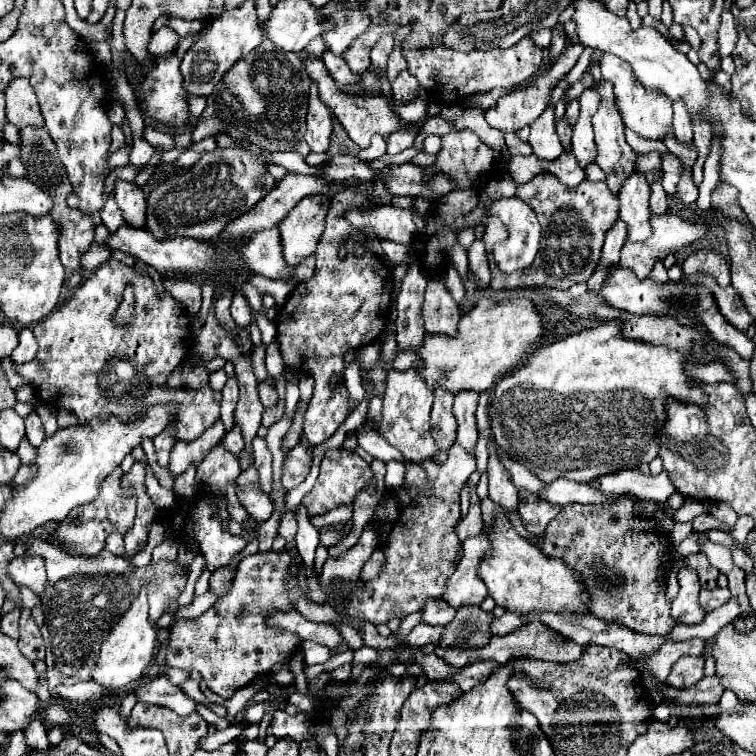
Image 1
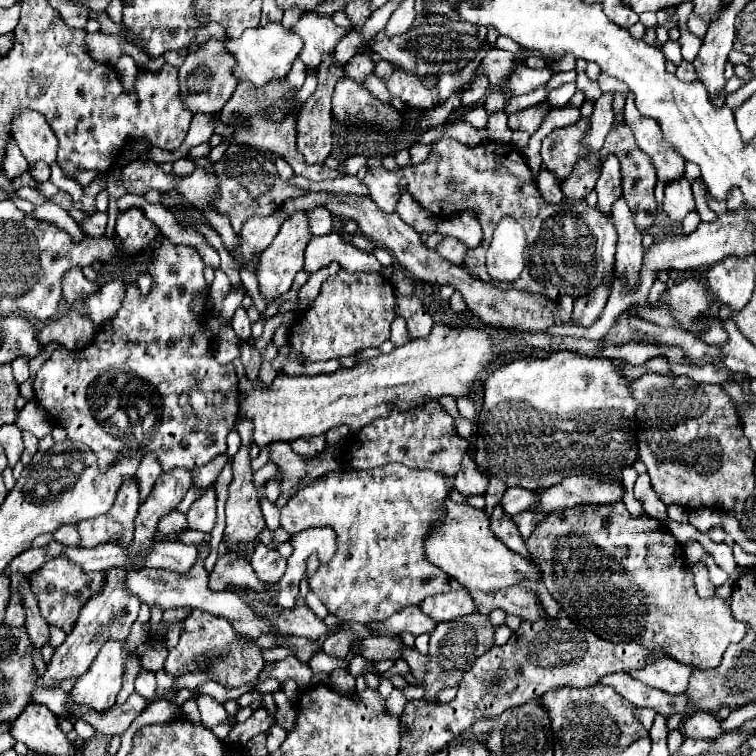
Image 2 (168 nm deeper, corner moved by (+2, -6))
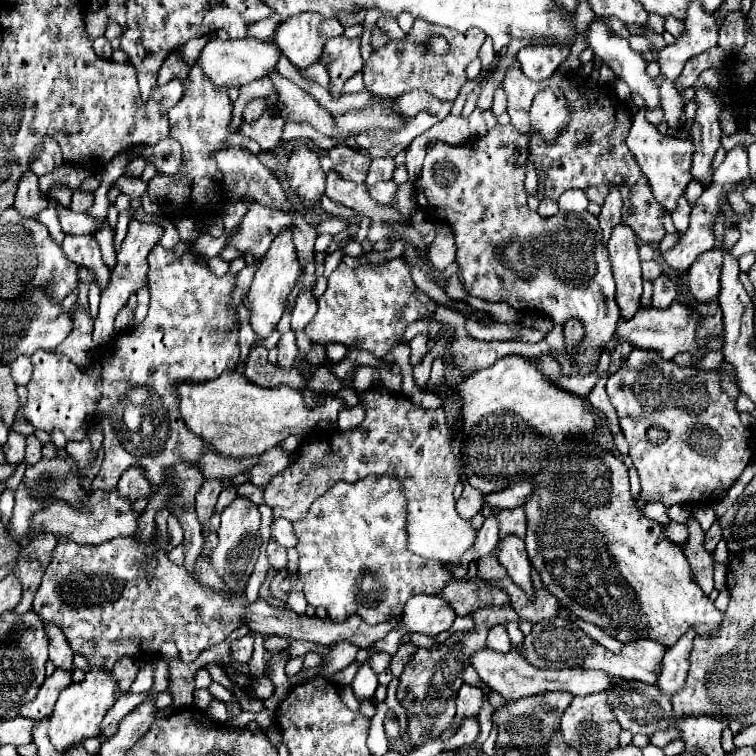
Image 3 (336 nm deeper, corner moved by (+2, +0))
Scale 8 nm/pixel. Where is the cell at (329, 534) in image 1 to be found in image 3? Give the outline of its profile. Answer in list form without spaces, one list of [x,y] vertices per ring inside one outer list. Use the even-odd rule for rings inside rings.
[[[288,577],[290,583],[292,583],[292,591],[288,593],[288,599],[286,599],[286,607],[296,611],[296,613],[304,613],[306,611],[306,599],[304,599],[304,593],[302,593],[302,585],[300,585],[300,579],[298,577]]]

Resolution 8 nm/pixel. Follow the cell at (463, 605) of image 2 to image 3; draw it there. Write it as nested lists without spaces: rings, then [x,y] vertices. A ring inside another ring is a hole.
[[[416,595],[408,599],[408,605],[404,605],[402,613],[402,623],[388,633],[388,637],[376,641],[368,653],[367,660],[374,653],[388,653],[396,655],[402,639],[406,635],[428,635],[436,637],[442,631],[448,631],[456,619],[456,613],[450,609],[450,605],[438,595]]]

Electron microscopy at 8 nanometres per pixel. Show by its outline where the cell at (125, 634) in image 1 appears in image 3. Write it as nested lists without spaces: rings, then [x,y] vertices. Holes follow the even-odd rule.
[[[92,667],[92,671],[86,673],[86,679],[82,683],[72,683],[68,689],[64,689],[64,693],[60,693],[54,711],[50,713],[50,727],[48,727],[48,737],[58,753],[66,753],[68,749],[80,745],[84,739],[100,735],[100,723],[106,711],[114,705],[116,687],[118,683],[112,677],[112,673]]]

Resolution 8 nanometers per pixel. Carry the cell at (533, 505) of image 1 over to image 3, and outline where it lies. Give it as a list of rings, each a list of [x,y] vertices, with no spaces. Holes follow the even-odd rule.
[[[522,507],[516,509],[504,509],[496,515],[498,519],[498,529],[500,529],[500,539],[504,539],[506,535],[516,535],[516,537],[524,537],[526,535],[526,517]]]

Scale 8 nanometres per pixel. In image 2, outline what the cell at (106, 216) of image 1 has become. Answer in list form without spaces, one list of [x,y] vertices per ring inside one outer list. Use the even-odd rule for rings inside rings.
[[[96,211],[94,215],[90,215],[84,223],[82,223],[82,231],[90,237],[102,237],[106,231],[106,223],[108,223],[108,215]]]

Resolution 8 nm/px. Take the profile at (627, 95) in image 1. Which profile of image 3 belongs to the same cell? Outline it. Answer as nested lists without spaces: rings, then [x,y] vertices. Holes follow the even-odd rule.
[[[640,109],[634,117],[632,117],[632,129],[630,135],[626,139],[626,145],[632,153],[632,157],[636,159],[638,167],[642,169],[642,173],[648,177],[648,183],[652,187],[654,199],[666,207],[668,211],[674,211],[678,205],[678,199],[684,195],[688,183],[692,181],[692,155],[694,155],[694,143],[692,141],[682,141],[676,137],[664,137],[658,133],[658,129],[646,121],[644,117],[644,109]]]

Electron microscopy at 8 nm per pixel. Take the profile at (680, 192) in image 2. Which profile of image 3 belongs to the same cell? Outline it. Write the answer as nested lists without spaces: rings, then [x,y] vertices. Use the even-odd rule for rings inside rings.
[[[682,197],[682,199],[678,201],[678,209],[672,213],[674,227],[676,227],[680,233],[686,233],[686,229],[688,229],[688,213],[690,213],[690,205],[688,205],[686,197]]]

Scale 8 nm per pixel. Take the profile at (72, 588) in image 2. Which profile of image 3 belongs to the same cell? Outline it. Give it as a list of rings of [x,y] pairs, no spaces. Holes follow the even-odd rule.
[[[64,537],[58,539],[58,545],[52,555],[52,563],[48,565],[42,585],[34,597],[34,611],[46,621],[62,629],[66,635],[74,655],[86,657],[86,661],[94,667],[104,667],[112,671],[114,663],[122,657],[132,657],[132,659],[148,659],[152,655],[158,655],[160,645],[164,641],[174,641],[180,651],[180,659],[184,663],[192,663],[204,649],[222,643],[234,629],[240,625],[246,625],[250,631],[260,633],[260,635],[278,635],[278,637],[288,637],[288,639],[304,639],[304,641],[314,641],[322,645],[334,645],[340,641],[348,641],[360,649],[370,647],[374,641],[382,639],[388,635],[390,629],[394,629],[400,623],[400,617],[394,617],[392,621],[384,621],[378,625],[368,625],[362,621],[358,615],[352,615],[350,619],[342,623],[334,623],[332,619],[320,619],[320,617],[308,617],[308,615],[298,615],[292,609],[278,609],[274,605],[268,605],[264,599],[256,599],[254,603],[248,603],[242,597],[236,595],[224,595],[220,591],[202,587],[192,573],[188,573],[184,567],[174,565],[168,559],[168,553],[162,549],[156,549],[154,545],[144,545],[138,543],[134,537],[124,539],[118,537],[114,541],[108,541],[104,545],[76,545],[74,541],[68,541]],[[154,559],[158,559],[156,571],[148,579],[146,565]],[[142,563],[144,569],[138,569],[136,565]]]

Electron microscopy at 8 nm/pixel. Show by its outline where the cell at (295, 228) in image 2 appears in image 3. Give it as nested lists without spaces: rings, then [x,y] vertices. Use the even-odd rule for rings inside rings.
[[[286,227],[272,241],[266,257],[258,265],[256,277],[252,281],[252,287],[250,287],[248,295],[246,295],[248,297],[248,311],[250,311],[248,321],[250,321],[250,325],[252,325],[258,339],[270,337],[270,333],[276,329],[276,325],[278,325],[278,321],[280,321],[280,317],[286,309],[286,303],[288,303],[286,297],[294,289],[300,271],[302,269],[300,269],[300,263],[298,263],[298,255],[296,255],[296,249],[294,249],[294,243],[292,243],[292,231],[288,231],[288,227]]]

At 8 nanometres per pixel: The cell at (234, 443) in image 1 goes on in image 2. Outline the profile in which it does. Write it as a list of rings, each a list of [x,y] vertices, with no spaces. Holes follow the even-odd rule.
[[[216,455],[216,459],[212,459],[212,463],[206,463],[204,467],[198,467],[196,471],[192,471],[192,483],[198,487],[212,487],[218,473],[224,469],[224,465],[228,463],[228,455]]]

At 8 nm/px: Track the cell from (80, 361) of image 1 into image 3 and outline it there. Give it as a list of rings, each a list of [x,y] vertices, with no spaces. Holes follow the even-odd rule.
[[[160,243],[152,249],[148,263],[148,317],[142,325],[132,327],[132,335],[118,337],[117,345],[113,345],[115,351],[110,355],[99,355],[88,371],[78,369],[66,355],[56,351],[40,349],[32,355],[34,375],[26,385],[28,401],[24,417],[34,429],[46,433],[62,431],[68,441],[80,441],[86,437],[82,427],[86,419],[100,419],[104,423],[104,463],[92,489],[114,489],[122,473],[130,467],[140,467],[148,481],[160,487],[164,471],[176,461],[196,463],[208,451],[208,443],[184,425],[172,385],[176,381],[216,379],[225,371],[234,370],[240,361],[240,319],[232,303],[234,275],[216,277],[190,253],[182,261],[176,261],[174,251],[164,249]],[[136,387],[150,389],[162,399],[162,419],[154,417],[154,425],[142,425],[134,433],[126,427],[122,409]]]

